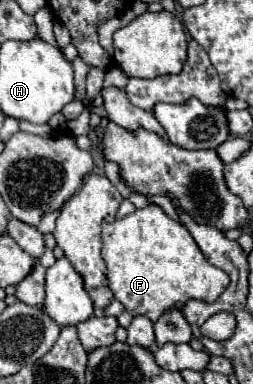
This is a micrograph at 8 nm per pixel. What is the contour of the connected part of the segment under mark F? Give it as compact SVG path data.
M148 204L112 224L104 224L102 242L110 290L132 316L146 316L156 322L164 312L182 308L188 300L214 302L230 282L226 272L202 256L190 232L166 216L156 204Z

